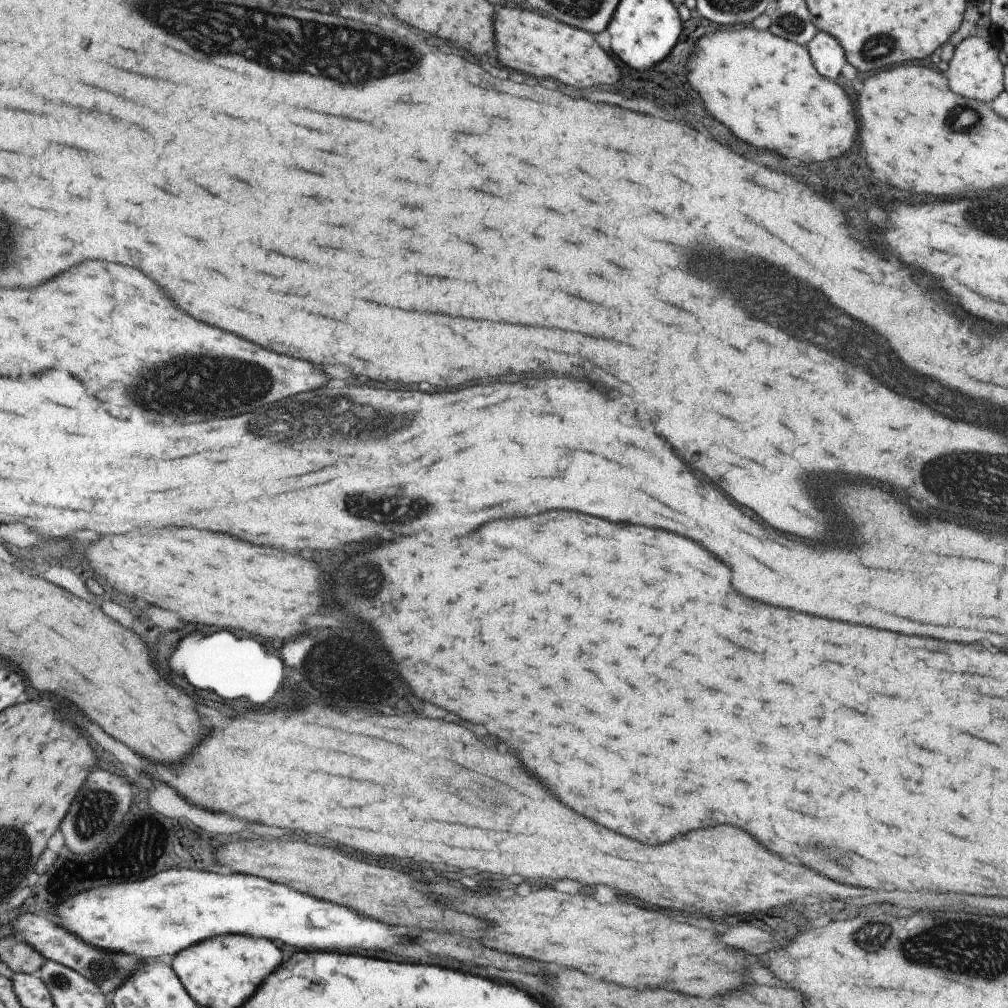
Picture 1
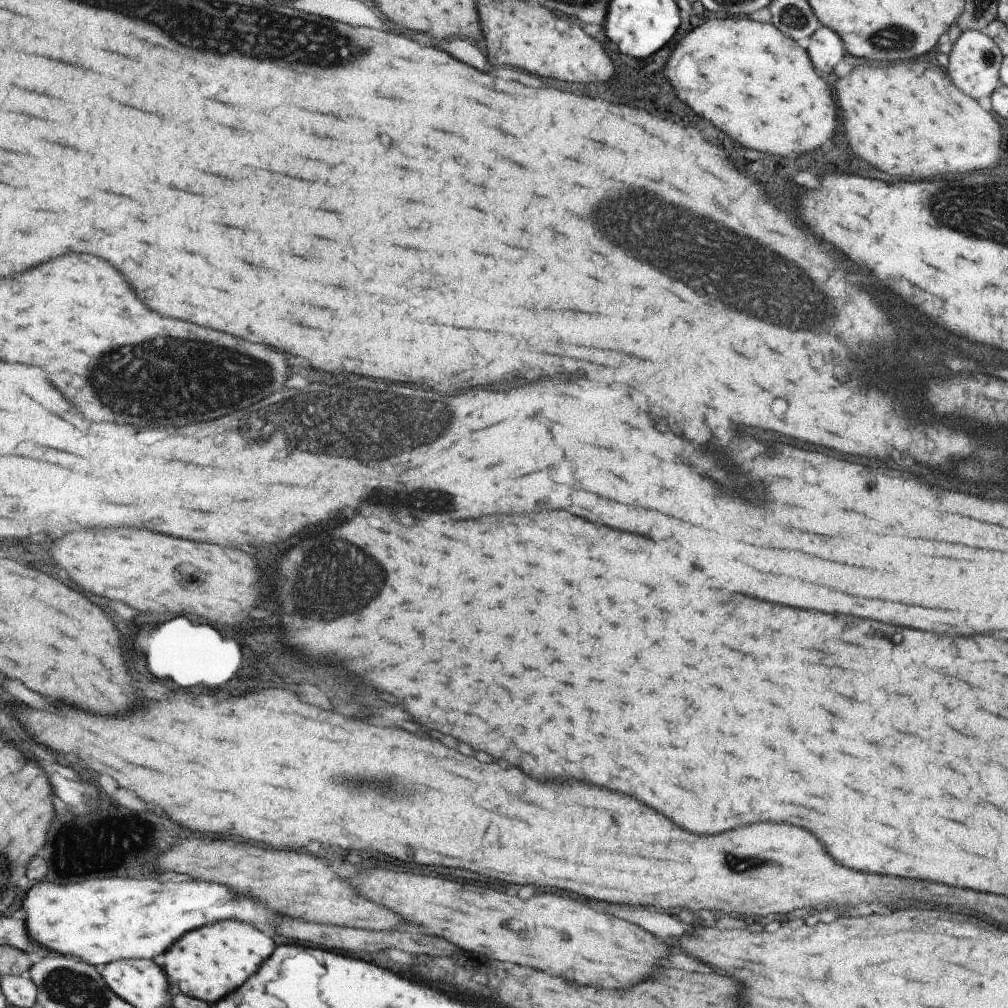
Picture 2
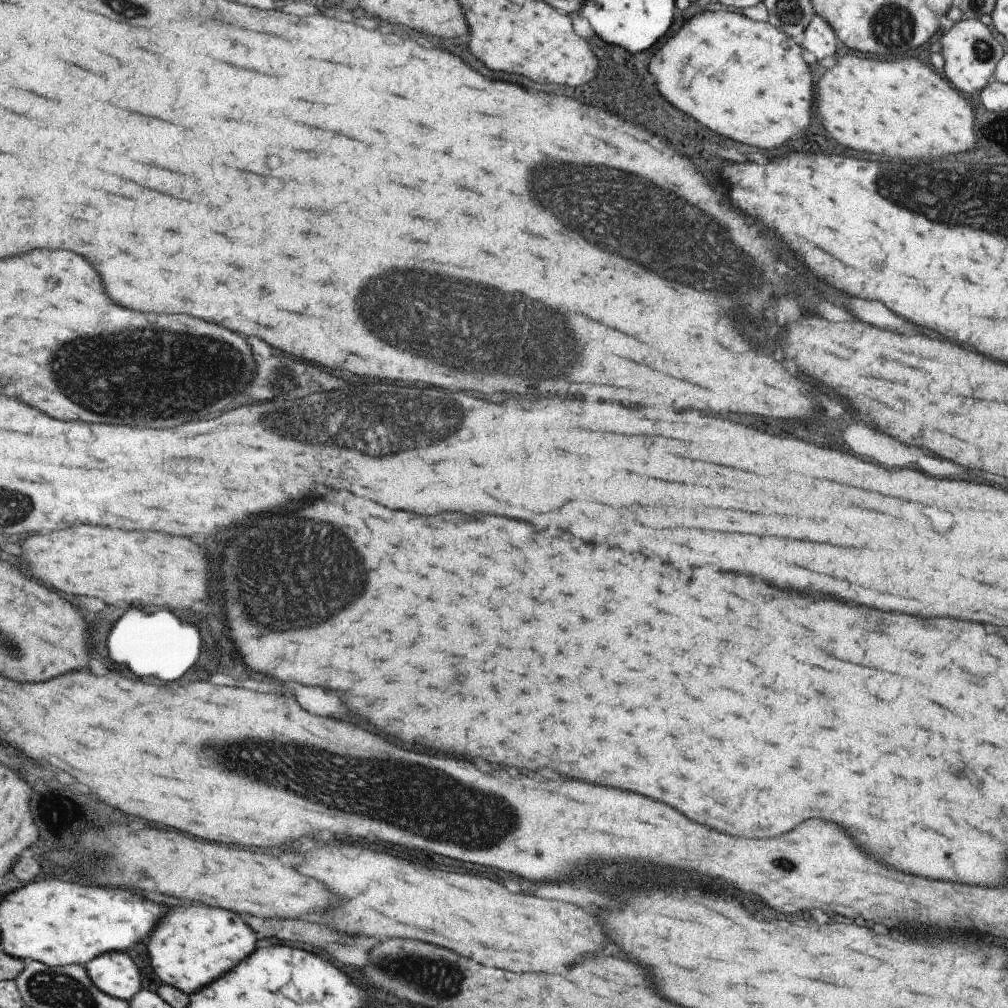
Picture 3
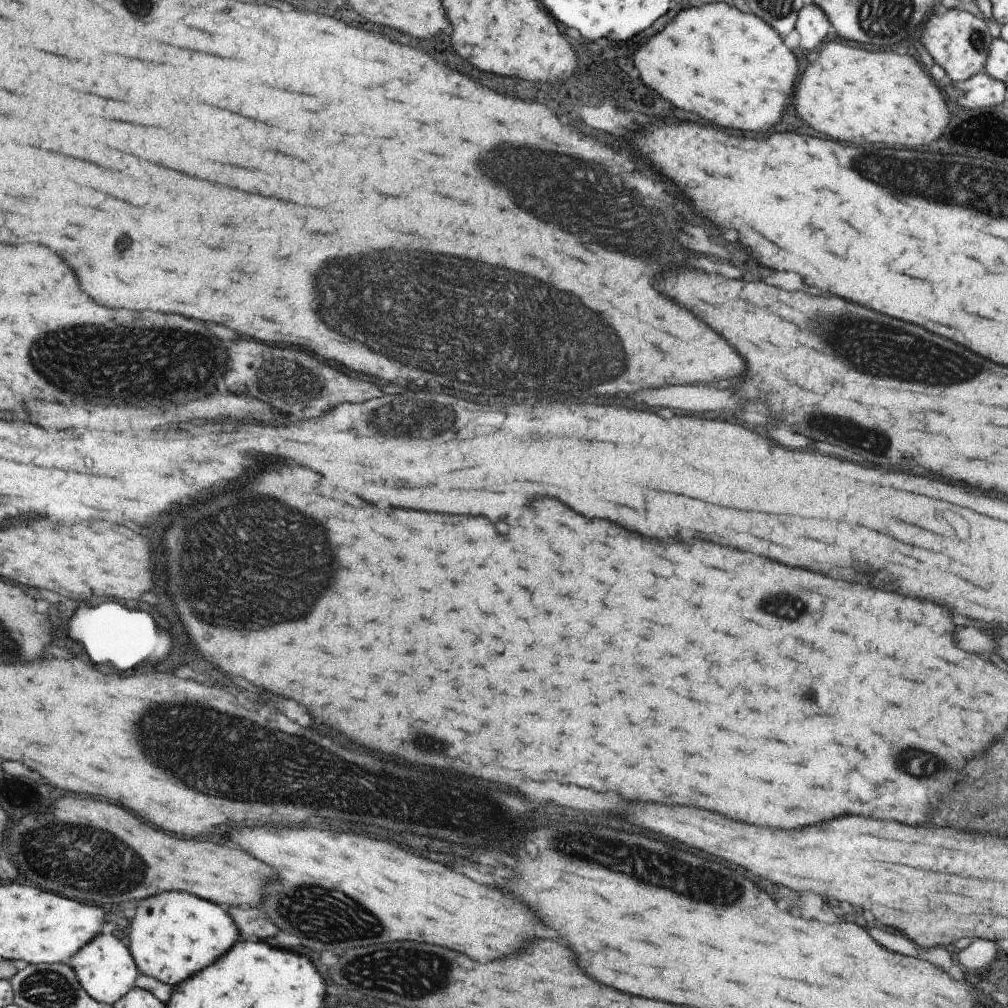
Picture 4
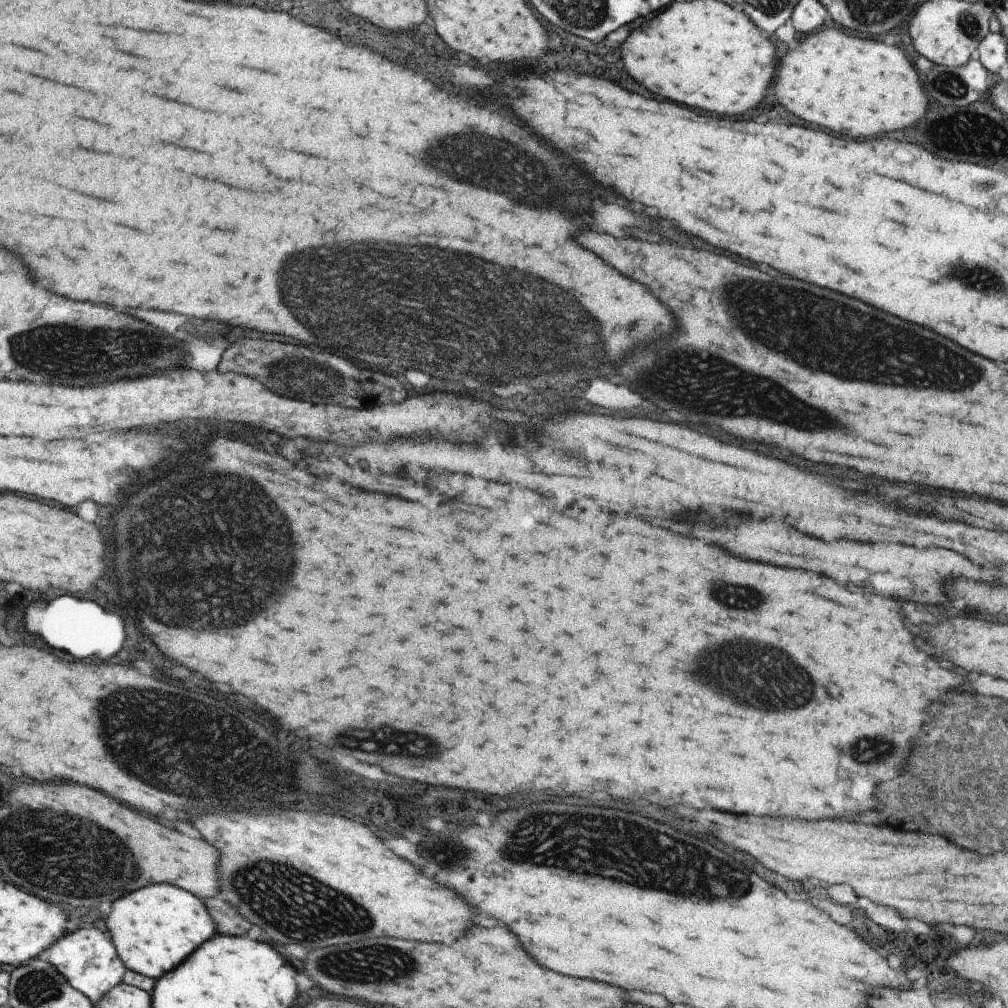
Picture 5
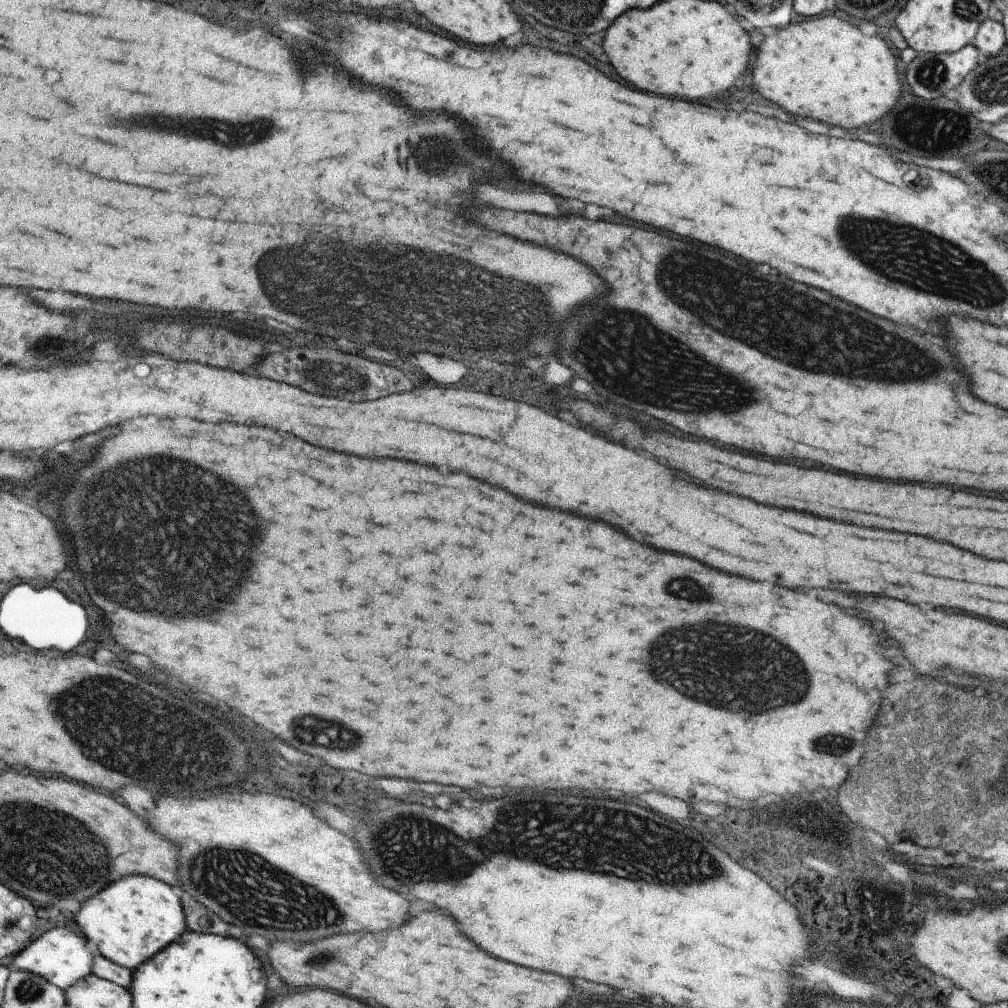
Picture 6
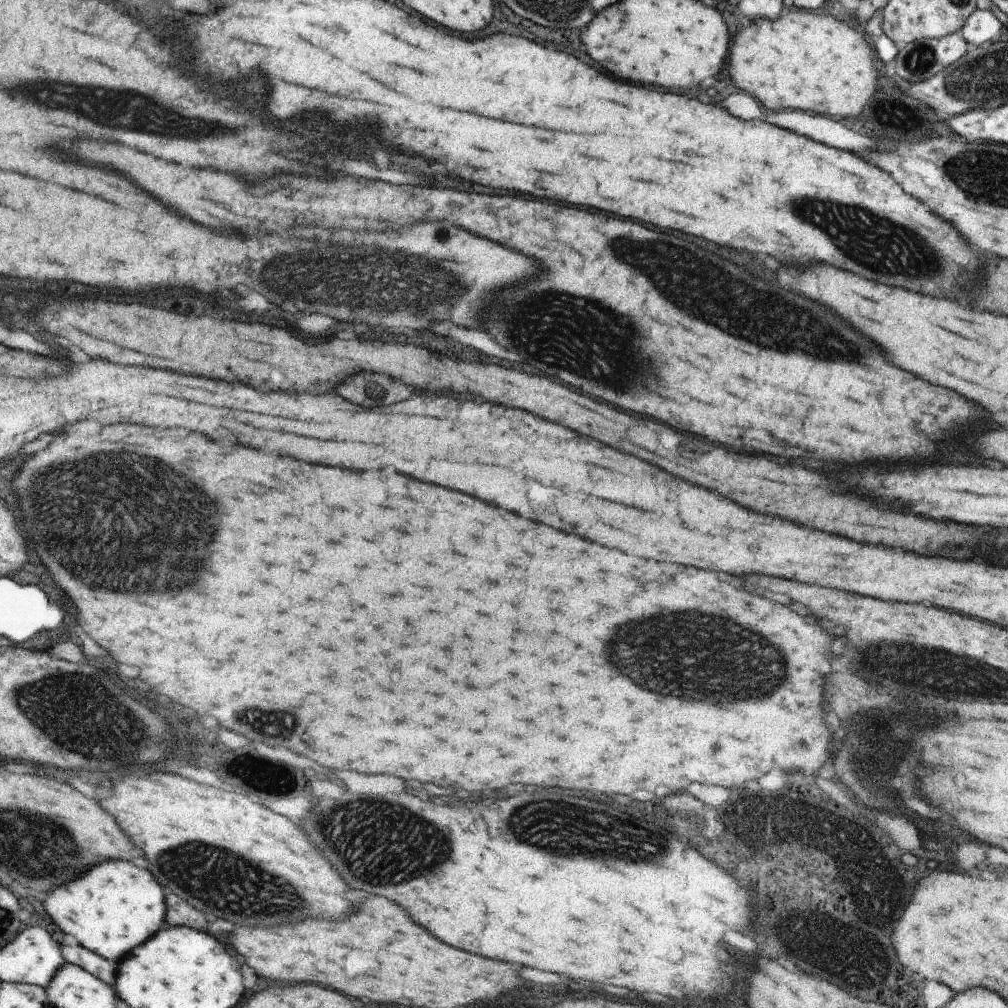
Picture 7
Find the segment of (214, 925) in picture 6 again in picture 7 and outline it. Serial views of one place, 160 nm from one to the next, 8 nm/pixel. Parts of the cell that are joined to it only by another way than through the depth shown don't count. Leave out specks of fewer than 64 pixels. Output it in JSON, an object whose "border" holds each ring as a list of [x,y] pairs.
{"border":[[[164,891],[164,924],[169,926],[191,927],[198,931],[204,931],[205,918],[184,900],[173,896],[173,893]]]}

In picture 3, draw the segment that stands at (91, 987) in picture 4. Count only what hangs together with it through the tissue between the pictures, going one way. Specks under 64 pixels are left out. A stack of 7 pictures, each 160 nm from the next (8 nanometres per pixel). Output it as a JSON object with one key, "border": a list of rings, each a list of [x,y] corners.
{"border":[[[111,951],[95,957],[87,966],[91,980],[107,996],[128,1001],[141,986],[139,970],[125,951]]]}

